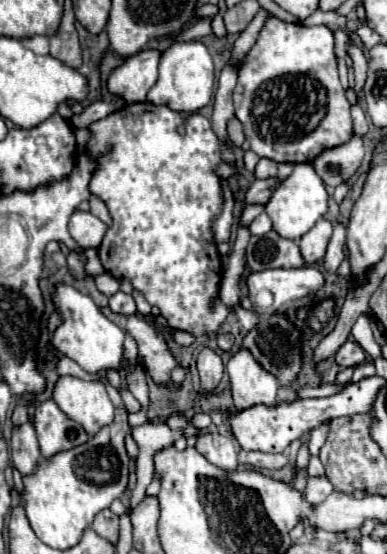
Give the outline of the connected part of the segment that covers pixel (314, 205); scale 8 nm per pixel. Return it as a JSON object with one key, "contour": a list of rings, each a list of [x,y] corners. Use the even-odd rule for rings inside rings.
{"contour":[[[305,163],[305,165],[295,165],[293,173],[275,189],[275,193],[271,195],[271,199],[265,205],[265,213],[271,217],[273,221],[273,229],[285,237],[285,239],[299,239],[303,237],[315,223],[317,219],[321,219],[327,213],[327,189],[321,181],[321,177],[317,177],[315,169]]]}

